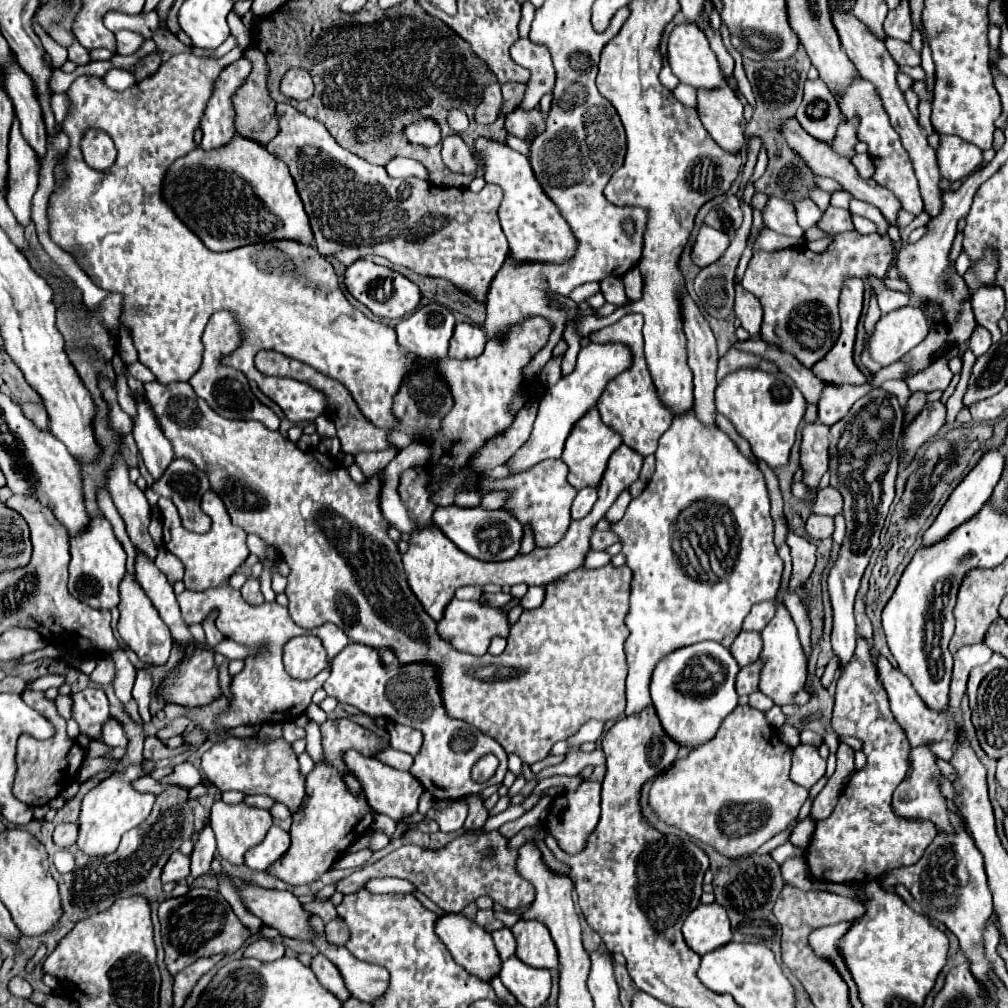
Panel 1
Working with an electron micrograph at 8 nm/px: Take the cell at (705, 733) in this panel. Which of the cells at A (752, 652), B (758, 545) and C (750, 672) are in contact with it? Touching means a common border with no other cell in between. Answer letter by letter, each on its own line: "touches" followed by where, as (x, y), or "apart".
A: touches (734, 659)
B: touches (675, 648)
C: touches (734, 683)

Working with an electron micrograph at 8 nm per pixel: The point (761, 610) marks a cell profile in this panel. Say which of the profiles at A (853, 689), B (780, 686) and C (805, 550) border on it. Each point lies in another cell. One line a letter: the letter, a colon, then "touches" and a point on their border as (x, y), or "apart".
A: apart
B: touches (771, 618)
C: apart

